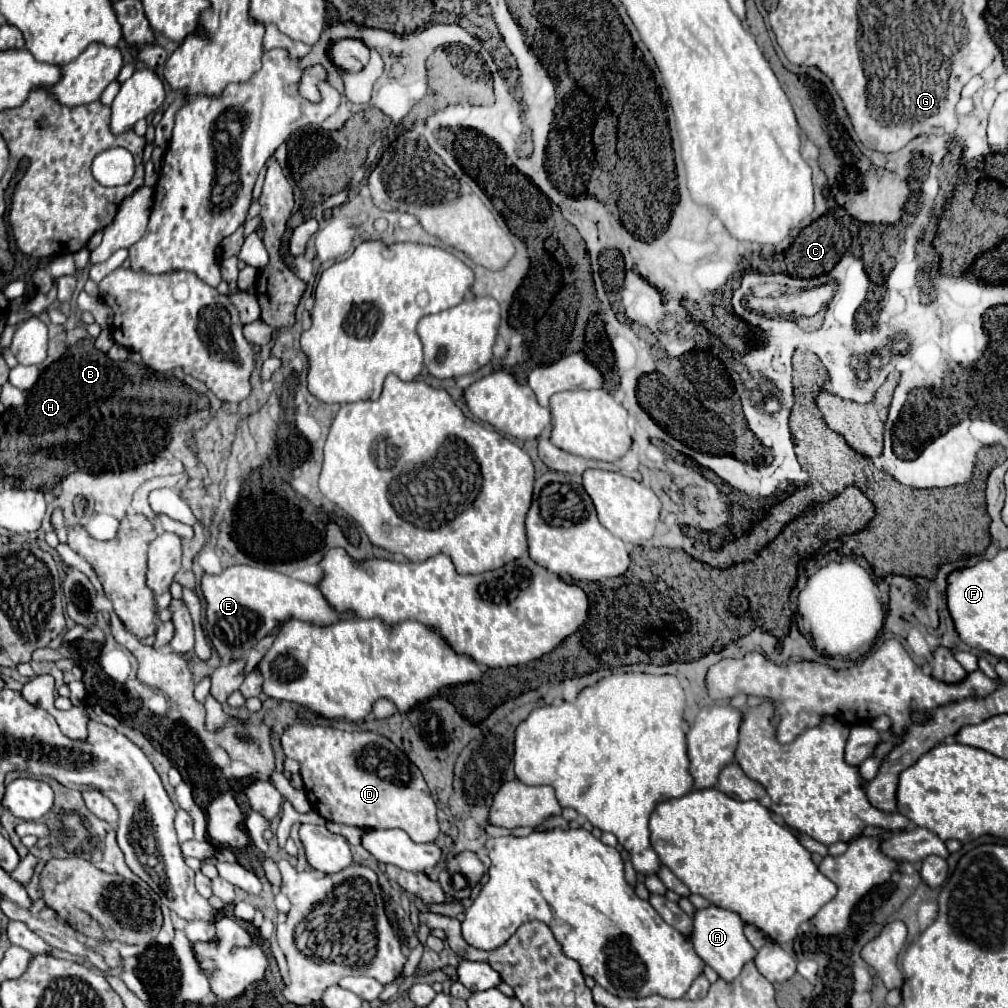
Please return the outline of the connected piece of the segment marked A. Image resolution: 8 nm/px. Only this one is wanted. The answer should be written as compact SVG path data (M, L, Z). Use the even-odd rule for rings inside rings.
M706 907L706 909L696 909L694 917L694 933L692 933L692 943L694 943L694 951L698 953L698 957L710 965L722 979L732 981L734 977L740 975L742 967L746 961L756 957L756 949L748 943L744 929L742 929L742 919L740 915L736 915L734 911L722 909L722 907Z

